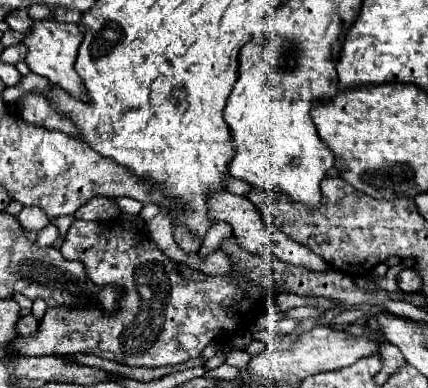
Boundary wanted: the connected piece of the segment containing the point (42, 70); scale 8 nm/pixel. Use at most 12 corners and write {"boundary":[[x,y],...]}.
{"boundary":[[33,20],[23,38],[31,72],[85,100],[73,70],[77,24]]}

